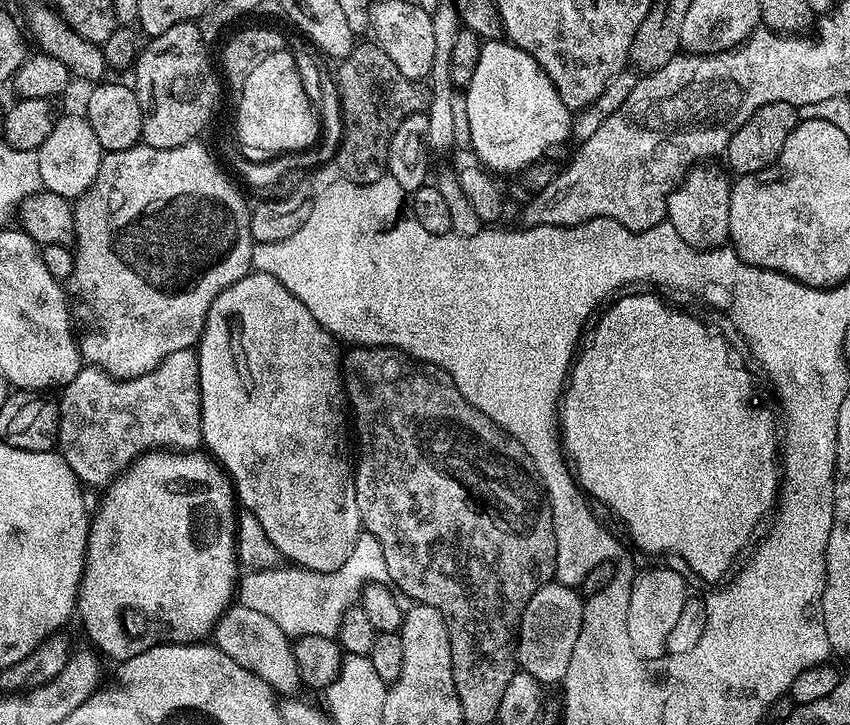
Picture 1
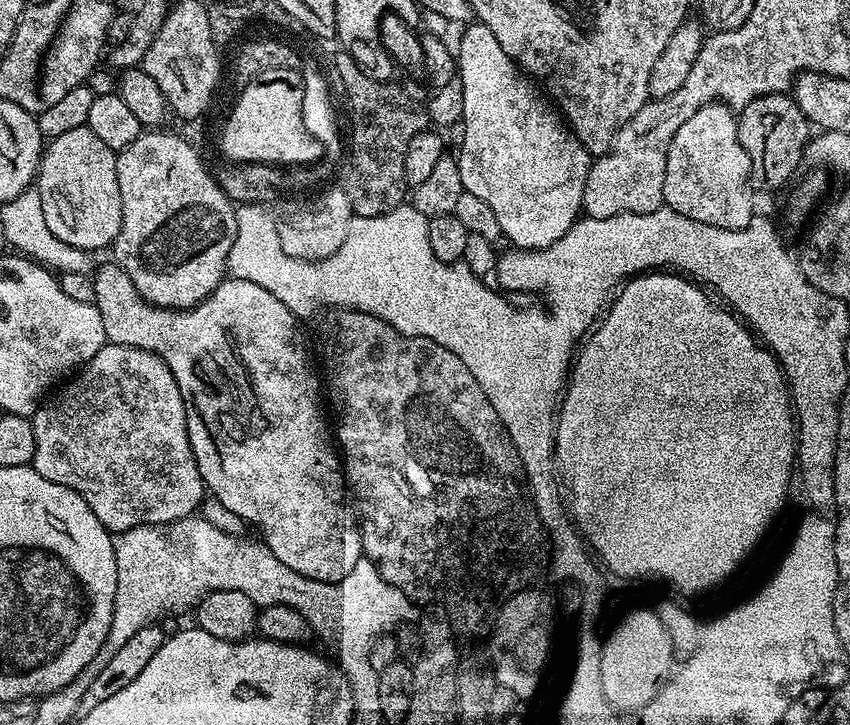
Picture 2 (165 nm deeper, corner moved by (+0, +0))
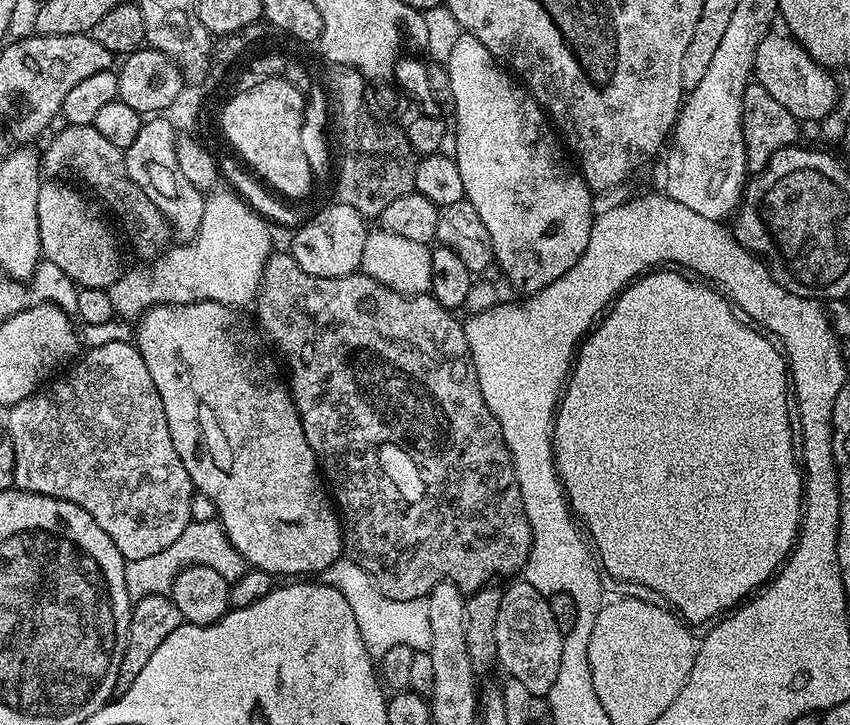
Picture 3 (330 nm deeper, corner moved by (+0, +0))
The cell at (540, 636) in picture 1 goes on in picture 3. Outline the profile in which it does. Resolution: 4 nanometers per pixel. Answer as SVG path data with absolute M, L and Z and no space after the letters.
M524 578L513 579L509 584L512 585L502 591L502 606L498 606L496 659L511 679L526 686L529 696L547 697L554 678L558 678L558 666L562 666L565 633L554 622L545 593L530 586Z

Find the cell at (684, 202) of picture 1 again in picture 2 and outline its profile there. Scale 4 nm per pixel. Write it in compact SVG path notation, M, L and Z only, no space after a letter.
M715 102L702 106L694 114L690 114L690 118L686 118L686 122L682 122L682 126L678 126L678 134L674 134L674 138L668 147L666 154L666 174L664 175L664 204L667 207L674 209L678 214L686 214L688 218L694 218L698 222L706 222L710 226L722 226L723 228L741 228L749 224L754 215L752 209L752 195L754 189L752 186L752 175L748 173L750 170L750 158L746 154L746 150L742 146L742 142L738 138L738 126L736 121L738 119L737 113L729 108L723 102Z

